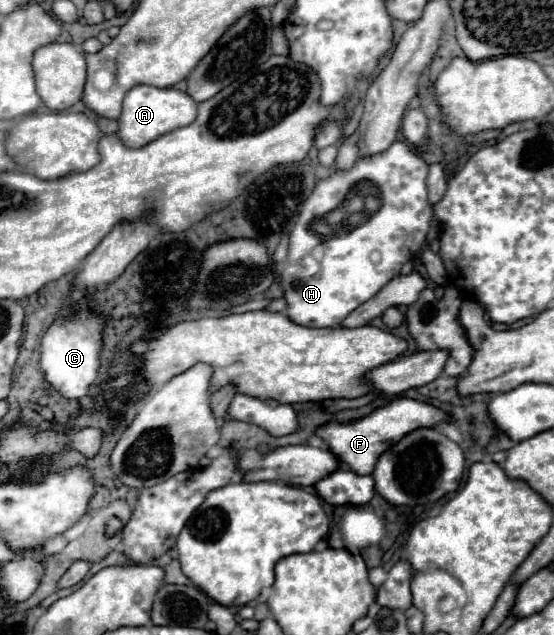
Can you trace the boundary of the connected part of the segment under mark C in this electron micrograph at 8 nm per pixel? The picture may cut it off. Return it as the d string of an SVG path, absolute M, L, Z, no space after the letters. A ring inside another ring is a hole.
M78 311L70 317L56 319L42 337L40 367L44 379L68 399L78 399L86 395L90 385L94 385L98 379L102 325L102 319L92 315L90 311Z

